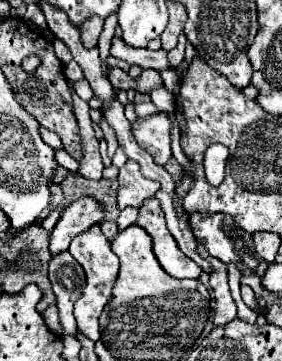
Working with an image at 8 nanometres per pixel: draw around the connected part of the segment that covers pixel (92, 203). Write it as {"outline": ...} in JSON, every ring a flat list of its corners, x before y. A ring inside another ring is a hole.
{"outline":[[81,197,73,201,57,221,55,229,51,231,51,253,63,253,67,251,69,243,75,239,75,235,89,229,89,225,97,225,103,221,103,207,93,197]]}

